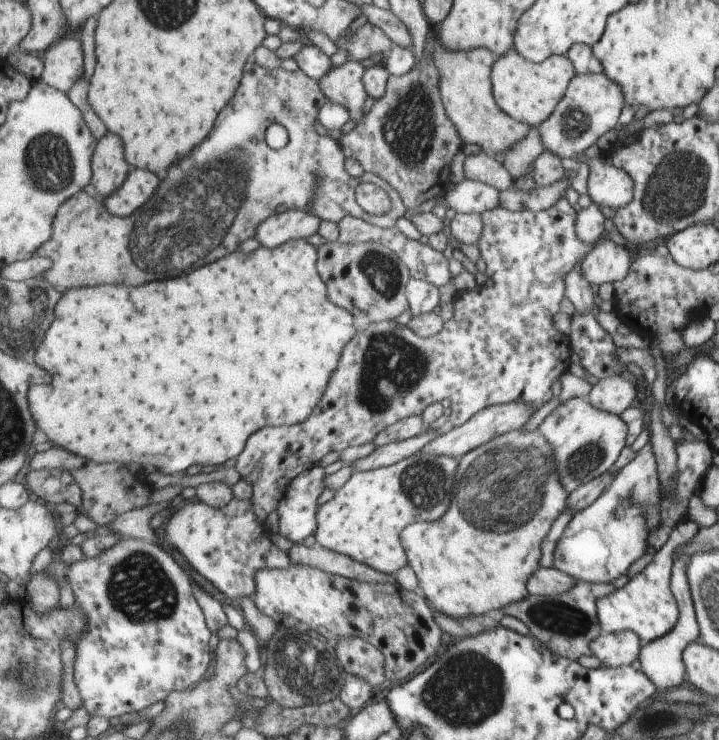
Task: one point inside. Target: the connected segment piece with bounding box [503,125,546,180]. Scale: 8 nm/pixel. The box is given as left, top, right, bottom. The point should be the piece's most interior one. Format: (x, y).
(517, 161)

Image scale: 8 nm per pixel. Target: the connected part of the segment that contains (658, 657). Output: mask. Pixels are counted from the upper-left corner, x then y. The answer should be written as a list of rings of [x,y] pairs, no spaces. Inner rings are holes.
[[[678,556],[678,566],[674,566],[674,598],[678,598],[678,606],[682,606],[682,618],[678,618],[678,626],[674,626],[674,630],[670,630],[670,634],[665,634],[666,638],[660,637],[657,638],[658,642],[646,643],[639,658],[641,671],[654,682],[659,693],[678,688],[684,682],[686,666],[682,660],[682,653],[686,646],[694,643],[700,634],[692,592],[690,592],[690,584],[688,584],[688,574],[686,574],[688,560],[690,560],[690,556]]]

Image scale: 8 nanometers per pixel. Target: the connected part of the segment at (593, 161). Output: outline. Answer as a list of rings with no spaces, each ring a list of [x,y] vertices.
[[[583,153],[579,160],[589,166],[588,191],[592,202],[611,209],[623,209],[633,201],[634,182],[628,172],[613,163],[600,160],[595,153]]]

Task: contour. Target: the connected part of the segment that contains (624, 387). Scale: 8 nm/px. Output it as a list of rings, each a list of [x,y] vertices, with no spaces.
[[[615,374],[598,379],[598,382],[592,385],[588,400],[598,410],[619,415],[628,407],[639,402],[640,397],[636,383],[632,384],[624,376]]]

